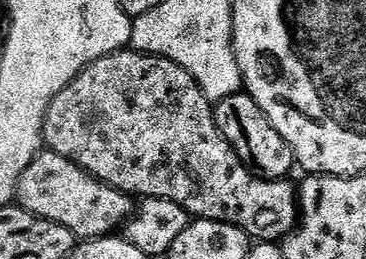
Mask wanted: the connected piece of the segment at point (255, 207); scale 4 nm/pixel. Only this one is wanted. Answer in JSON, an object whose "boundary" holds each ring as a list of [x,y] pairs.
{"boundary":[[[126,48],[116,50],[114,54],[108,54],[92,62],[90,66],[85,67],[84,72],[75,76],[75,80],[71,80],[71,84],[67,84],[67,88],[63,88],[63,92],[59,92],[59,96],[55,96],[55,100],[51,100],[45,113],[41,137],[48,149],[54,150],[56,154],[67,160],[71,160],[86,173],[98,178],[100,182],[106,182],[107,185],[114,186],[116,190],[122,190],[127,195],[136,196],[141,200],[147,198],[171,200],[182,206],[193,218],[206,218],[207,220],[219,220],[227,224],[235,224],[239,228],[243,228],[243,232],[247,232],[250,239],[257,242],[280,243],[299,225],[298,187],[292,186],[292,181],[289,180],[272,182],[251,173],[239,160],[239,156],[233,151],[231,144],[227,144],[227,140],[219,132],[217,122],[213,118],[213,107],[214,103],[203,96],[196,80],[183,68],[179,68],[179,64],[175,64],[170,58],[163,58],[156,54],[139,54],[132,48]]]}

